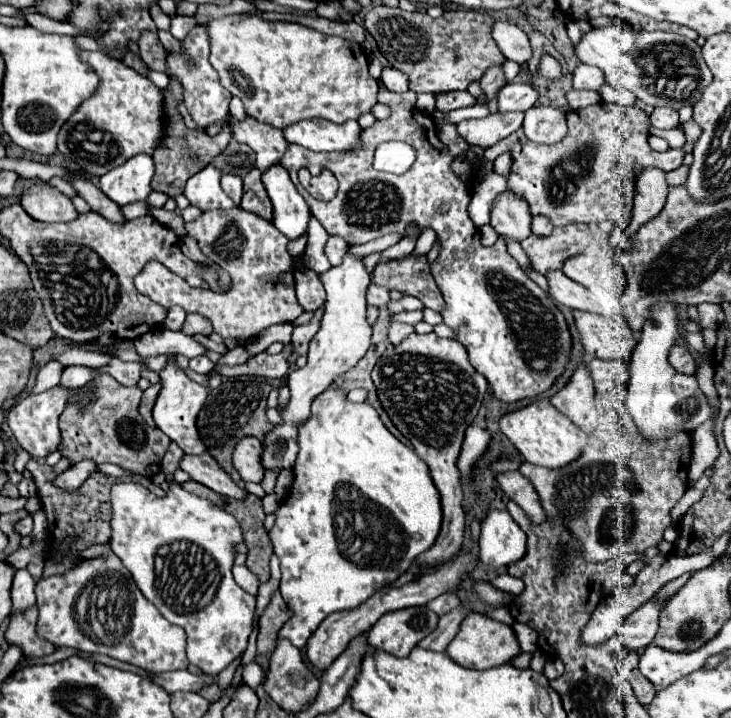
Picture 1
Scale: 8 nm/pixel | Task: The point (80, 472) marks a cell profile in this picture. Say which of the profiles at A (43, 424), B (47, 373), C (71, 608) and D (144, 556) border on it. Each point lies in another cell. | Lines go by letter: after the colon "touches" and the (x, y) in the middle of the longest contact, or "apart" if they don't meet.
A: apart
B: apart
C: apart
D: apart

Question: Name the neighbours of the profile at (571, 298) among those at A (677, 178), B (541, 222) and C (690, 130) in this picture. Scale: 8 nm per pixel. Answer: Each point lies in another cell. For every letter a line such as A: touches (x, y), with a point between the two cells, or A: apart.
A: apart
B: apart
C: apart

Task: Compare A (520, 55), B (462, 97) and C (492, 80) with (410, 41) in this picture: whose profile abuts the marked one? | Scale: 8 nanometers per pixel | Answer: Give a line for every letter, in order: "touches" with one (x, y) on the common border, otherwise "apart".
A: touches (495, 40)
B: touches (450, 90)
C: touches (489, 67)

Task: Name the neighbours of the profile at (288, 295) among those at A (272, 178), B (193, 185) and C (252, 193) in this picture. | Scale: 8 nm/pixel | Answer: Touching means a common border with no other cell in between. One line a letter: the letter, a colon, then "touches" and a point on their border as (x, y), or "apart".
A: touches (279, 229)
B: touches (224, 208)
C: touches (254, 213)

